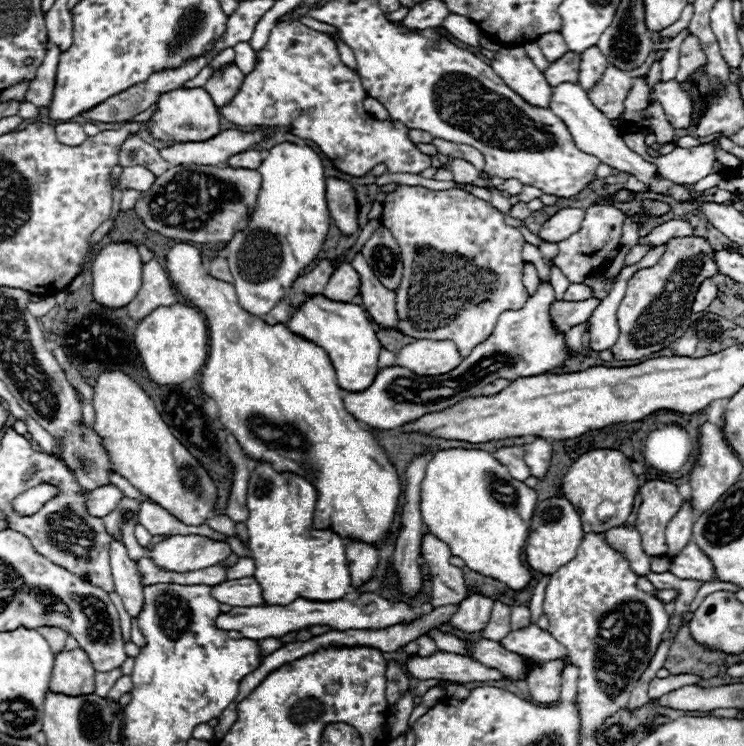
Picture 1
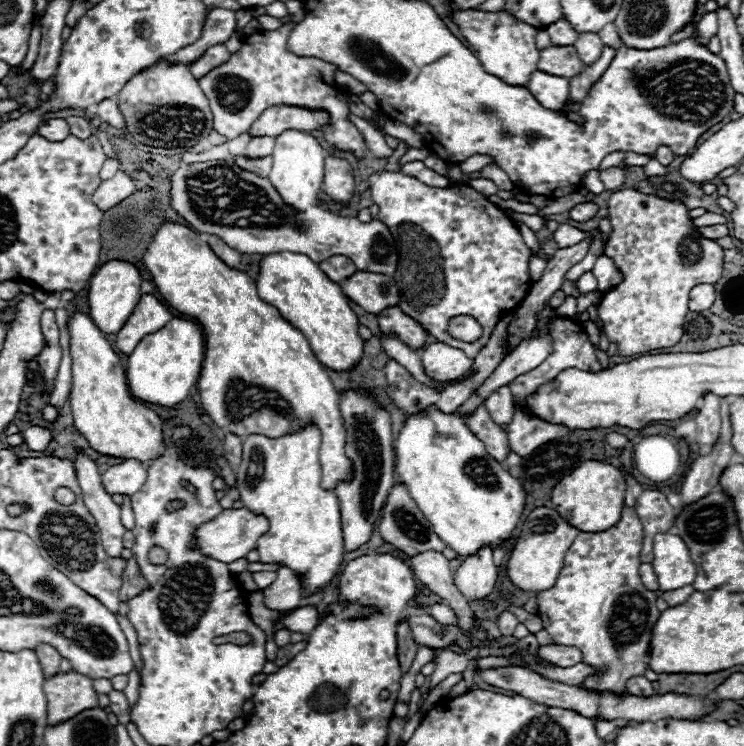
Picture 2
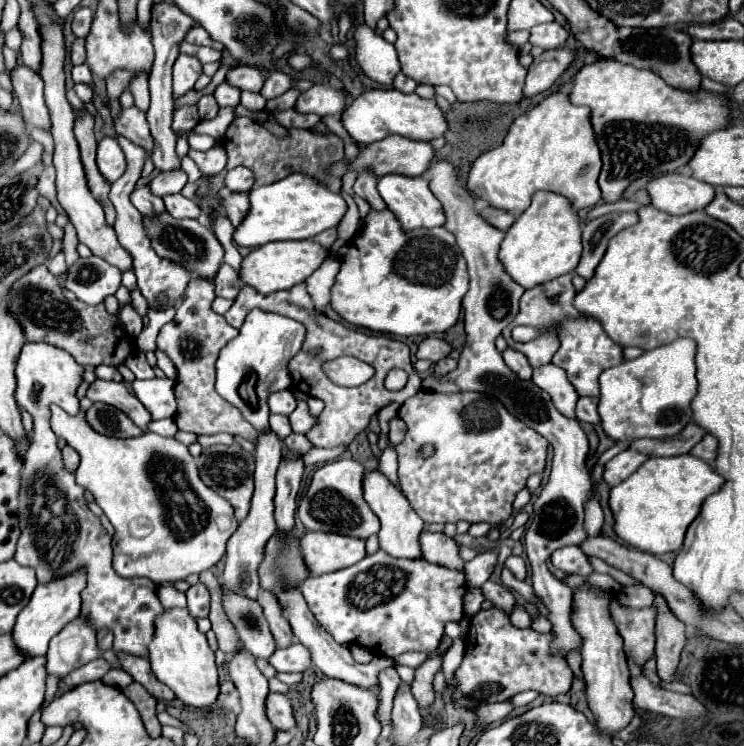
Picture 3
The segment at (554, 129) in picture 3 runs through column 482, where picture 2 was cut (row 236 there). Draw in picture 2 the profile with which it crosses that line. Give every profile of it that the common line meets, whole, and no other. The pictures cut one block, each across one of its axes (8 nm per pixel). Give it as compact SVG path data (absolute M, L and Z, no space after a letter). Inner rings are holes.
M164 220L156 238L144 252L144 266L156 284L162 300L176 312L198 318L202 328L206 348L202 372L198 378L200 402L210 418L226 428L232 434L246 438L248 434L268 434L268 438L278 438L280 434L296 432L294 426L300 426L308 420L314 420L322 430L322 446L320 446L320 462L322 462L322 486L326 490L334 490L340 480L348 480L352 476L352 464L344 456L344 438L346 430L340 422L338 410L338 392L324 370L324 366L314 356L306 336L286 322L276 308L264 304L256 294L254 280L244 272L226 266L212 248L200 240L200 234L188 228L186 224Z

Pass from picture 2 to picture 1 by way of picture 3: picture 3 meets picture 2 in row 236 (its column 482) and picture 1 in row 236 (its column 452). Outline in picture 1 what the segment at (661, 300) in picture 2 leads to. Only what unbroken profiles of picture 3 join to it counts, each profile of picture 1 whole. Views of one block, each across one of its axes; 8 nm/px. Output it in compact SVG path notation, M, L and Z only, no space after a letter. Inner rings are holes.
M686 236L686 238L670 238L666 242L666 252L658 260L658 264L650 268L636 270L634 276L628 280L626 294L616 310L616 322L618 322L618 340L612 346L612 354L618 360L638 360L642 356L648 356L652 352L668 348L672 342L676 342L686 332L686 318L692 316L692 302L694 294L700 288L700 284L706 278L712 278L718 274L718 266L714 262L714 248L708 240L700 236Z

